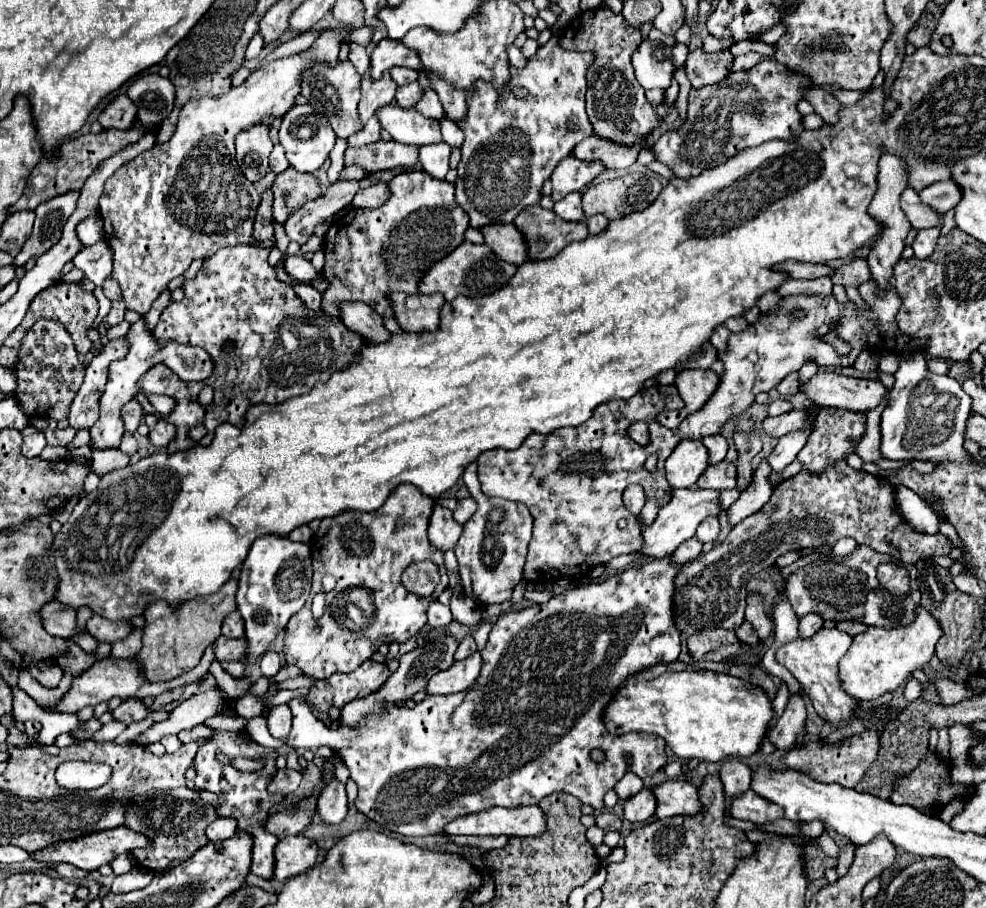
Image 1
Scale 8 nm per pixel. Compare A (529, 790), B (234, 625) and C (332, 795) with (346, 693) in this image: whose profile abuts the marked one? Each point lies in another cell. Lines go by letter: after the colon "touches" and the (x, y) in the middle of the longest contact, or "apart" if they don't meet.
A: touches (306, 702)
B: apart
C: apart

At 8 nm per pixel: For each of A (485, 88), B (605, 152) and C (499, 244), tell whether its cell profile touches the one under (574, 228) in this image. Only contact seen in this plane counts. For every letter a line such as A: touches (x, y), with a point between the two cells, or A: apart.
A: touches (524, 208)
B: apart
C: touches (523, 239)

